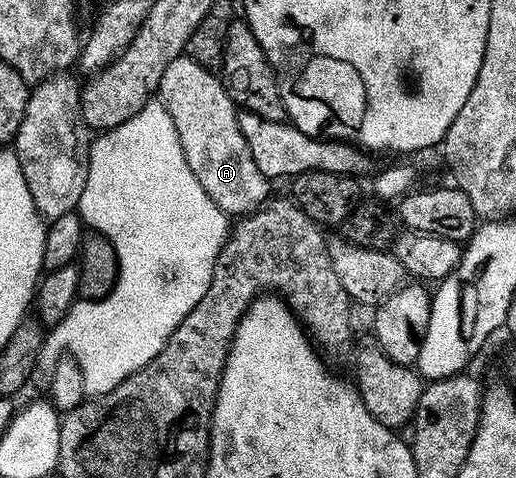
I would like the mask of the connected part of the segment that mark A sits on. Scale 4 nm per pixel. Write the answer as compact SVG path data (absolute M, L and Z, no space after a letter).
M182 56L167 64L167 72L163 72L159 100L171 112L171 120L175 120L175 132L179 132L179 144L183 144L183 156L195 172L195 180L203 184L203 192L211 196L211 200L227 216L244 216L252 214L257 207L265 205L271 197L270 179L259 172L259 164L251 156L251 148L247 148L247 140L243 140L243 132L239 132L238 107L227 96L225 86L214 71L201 67L195 60Z

